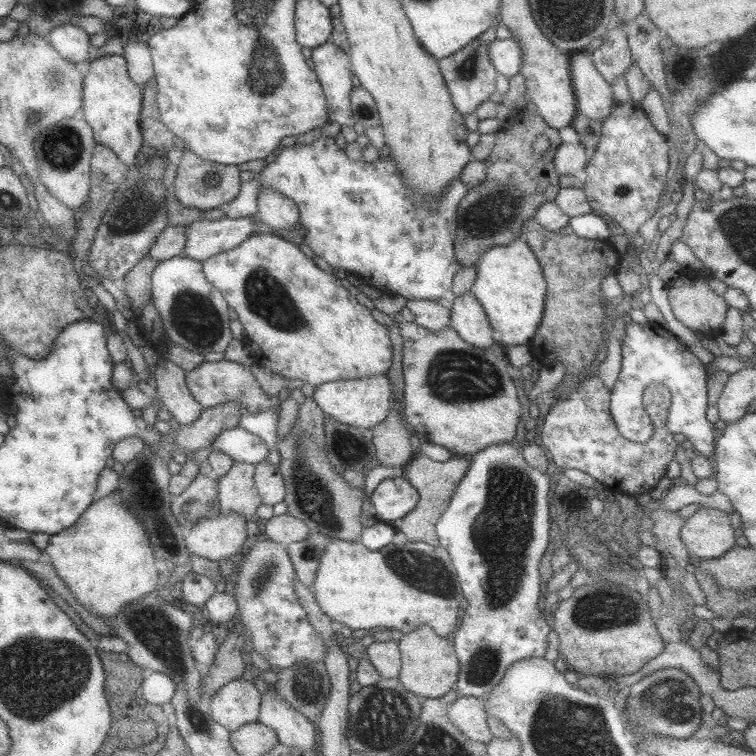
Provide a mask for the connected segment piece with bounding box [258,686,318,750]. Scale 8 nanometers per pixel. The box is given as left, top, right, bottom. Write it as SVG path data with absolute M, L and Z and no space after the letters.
M273 686L261 694L258 720L272 728L282 744L301 750L310 750L316 744L316 724L284 700Z

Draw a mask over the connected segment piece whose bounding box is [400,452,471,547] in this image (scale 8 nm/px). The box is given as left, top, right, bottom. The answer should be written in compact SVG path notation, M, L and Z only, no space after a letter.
M419 452L404 467L404 477L416 488L420 496L417 506L407 516L404 516L400 528L410 543L424 542L434 547L440 546L435 526L448 508L452 495L458 483L466 475L470 463L467 456L454 456L445 462L438 462Z

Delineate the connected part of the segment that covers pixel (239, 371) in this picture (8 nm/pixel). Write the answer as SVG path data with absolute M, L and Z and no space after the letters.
M231 360L220 361L204 361L200 366L196 366L194 370L185 373L186 384L194 396L204 408L214 407L216 404L224 404L224 402L232 401L238 402L245 413L256 414L264 412L264 410L274 410L276 408L276 415L280 416L280 404L278 403L277 393L270 396L266 393L258 379L254 377L254 373L250 368L245 368L243 365Z

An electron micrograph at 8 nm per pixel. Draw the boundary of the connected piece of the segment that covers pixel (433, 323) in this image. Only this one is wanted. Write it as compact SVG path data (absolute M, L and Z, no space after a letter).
M407 299L406 307L414 314L414 322L428 330L442 330L451 326L451 311L436 301Z

